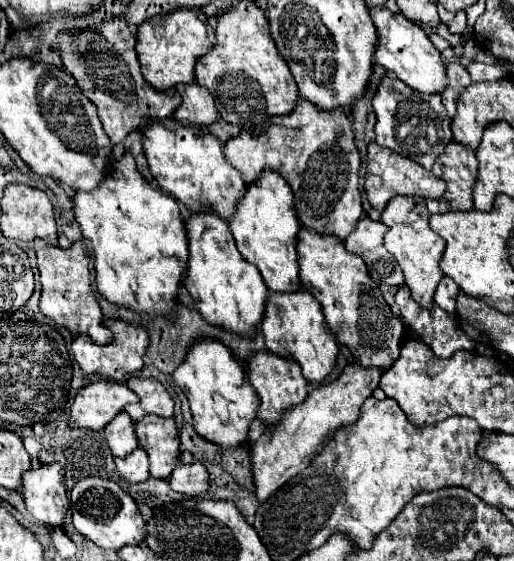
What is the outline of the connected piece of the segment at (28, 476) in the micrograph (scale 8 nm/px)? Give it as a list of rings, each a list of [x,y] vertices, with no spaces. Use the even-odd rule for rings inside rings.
[[[42,464],[22,474],[22,496],[28,512],[46,526],[62,526],[68,494],[60,464]]]

